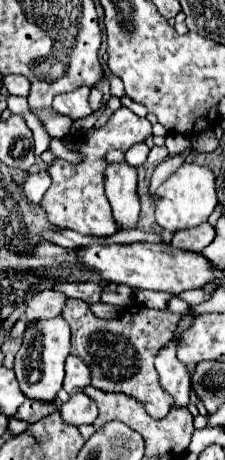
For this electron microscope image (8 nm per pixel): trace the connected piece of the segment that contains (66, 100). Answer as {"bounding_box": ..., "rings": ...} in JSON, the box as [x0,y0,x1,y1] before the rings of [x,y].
{"bounding_box":[52,87,90,119],"rings":[[[80,87],[72,93],[62,93],[58,97],[54,97],[54,103],[52,107],[62,113],[62,115],[68,115],[70,119],[82,119],[86,115],[90,115],[90,107],[88,107],[88,95],[90,95],[90,89],[88,87]]]}

